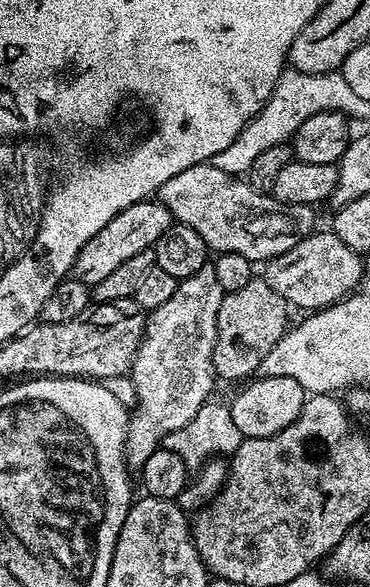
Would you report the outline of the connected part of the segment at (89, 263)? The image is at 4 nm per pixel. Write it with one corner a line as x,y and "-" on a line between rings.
149,198
140,200
134,206
126,206
126,210
114,214
114,218
110,218
110,222
106,222
106,226
102,226
102,230
98,230
98,234
82,246
78,258
72,263
71,275
89,286
102,282
102,278
118,270
118,266
134,254
149,251
173,222
172,211
159,199

